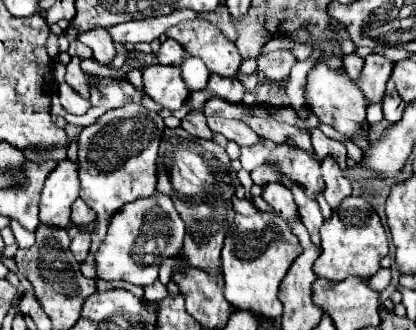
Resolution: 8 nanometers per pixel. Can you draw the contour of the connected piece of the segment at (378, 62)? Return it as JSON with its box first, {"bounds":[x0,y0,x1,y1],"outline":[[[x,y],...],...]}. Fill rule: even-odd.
{"bounds":[358,53,394,103],"outline":[[[370,53],[364,59],[364,69],[362,69],[362,79],[358,81],[358,87],[364,91],[368,103],[378,103],[384,95],[386,81],[390,79],[394,69],[394,63],[386,59],[380,53]]]}

